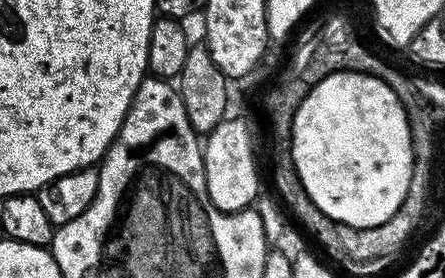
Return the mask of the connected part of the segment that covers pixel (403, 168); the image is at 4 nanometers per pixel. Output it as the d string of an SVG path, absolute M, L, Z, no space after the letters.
M344 70L315 83L312 90L306 94L305 99L297 105L297 111L293 113L293 131L287 150L293 156L293 167L297 173L297 179L301 181L301 187L305 190L305 195L312 200L315 208L326 214L330 222L334 224L354 226L362 230L391 220L391 216L395 216L395 212L399 212L399 204L403 204L403 200L407 196L407 188L411 184L415 155L413 152L413 137L409 131L409 118L405 114L405 108L399 100L399 96L395 96L391 87L383 80L372 78L369 74L356 74Z

